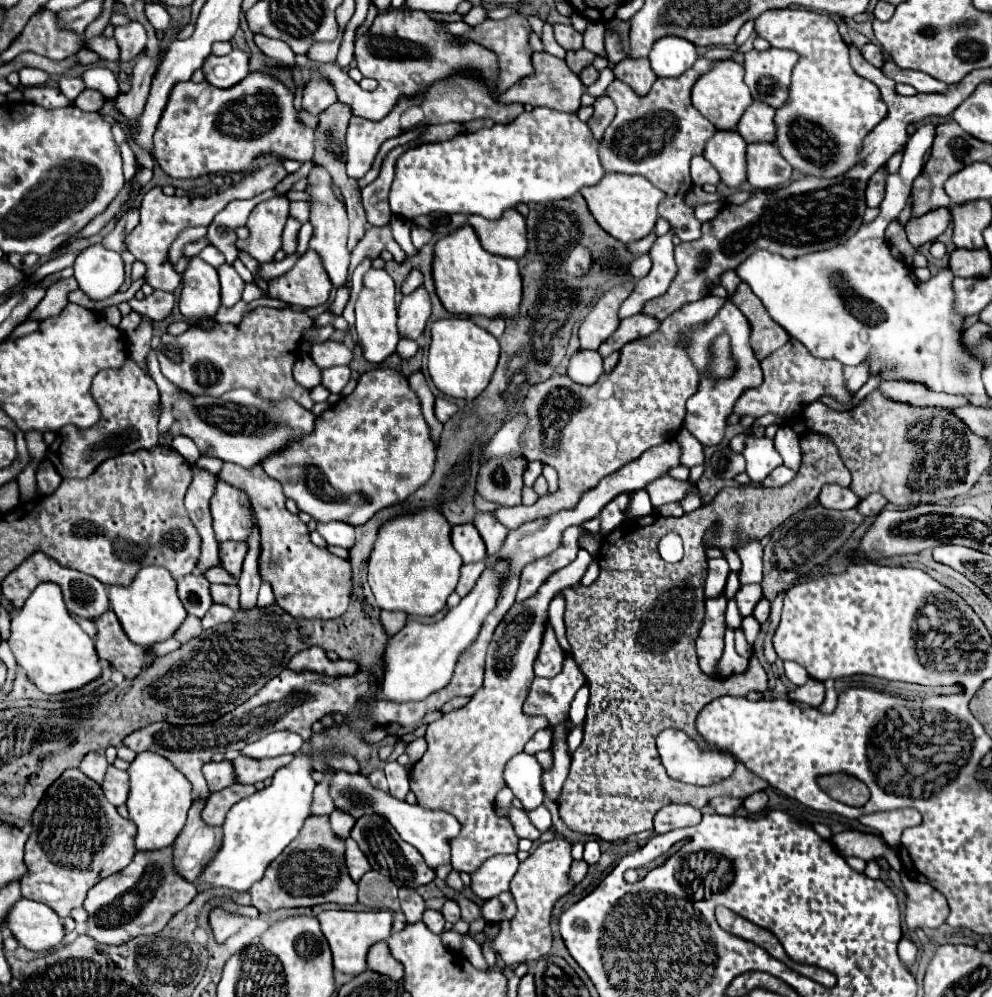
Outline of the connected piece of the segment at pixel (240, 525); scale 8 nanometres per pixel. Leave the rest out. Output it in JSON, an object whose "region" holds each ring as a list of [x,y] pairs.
{"region":[[[217,480],[211,498],[211,514],[215,536],[219,542],[249,538],[253,530],[253,516],[249,496],[243,490]]]}

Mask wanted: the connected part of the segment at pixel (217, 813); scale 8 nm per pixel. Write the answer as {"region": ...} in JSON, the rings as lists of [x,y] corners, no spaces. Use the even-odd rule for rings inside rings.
{"region":[[[233,784],[223,792],[215,792],[211,794],[211,800],[207,802],[205,810],[203,810],[203,820],[209,826],[223,826],[225,822],[225,814],[229,812],[229,808],[233,804],[237,804],[241,798],[251,796],[253,792],[257,792],[255,786],[243,786],[243,784]]]}

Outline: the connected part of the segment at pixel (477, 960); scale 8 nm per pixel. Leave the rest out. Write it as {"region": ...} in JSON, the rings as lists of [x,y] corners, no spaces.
{"region":[[[469,934],[463,936],[463,956],[479,970],[487,970],[487,962],[485,962],[485,956],[483,956],[483,950],[479,944],[475,944],[475,940],[469,938]]]}

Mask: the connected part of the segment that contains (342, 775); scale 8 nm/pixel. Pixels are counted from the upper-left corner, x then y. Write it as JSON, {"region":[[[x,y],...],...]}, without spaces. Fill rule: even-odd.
{"region":[[[345,770],[335,772],[329,782],[329,796],[333,798],[333,804],[337,810],[351,814],[355,820],[359,820],[365,814],[379,814],[381,818],[385,818],[405,842],[409,842],[411,846],[415,846],[421,852],[421,856],[425,858],[429,868],[437,868],[439,864],[447,864],[451,860],[449,844],[461,830],[461,824],[455,820],[455,816],[451,816],[443,810],[425,810],[419,804],[411,806],[405,800],[397,800],[389,792],[375,788],[369,782],[369,778],[363,776],[361,772],[357,772],[357,774],[349,774]]]}

